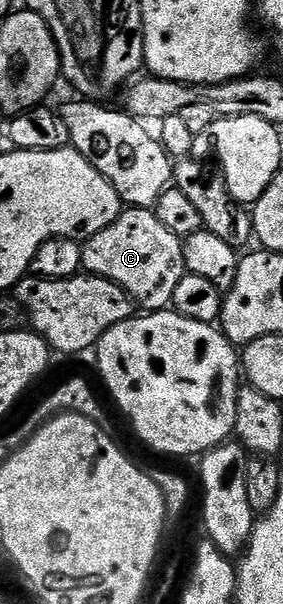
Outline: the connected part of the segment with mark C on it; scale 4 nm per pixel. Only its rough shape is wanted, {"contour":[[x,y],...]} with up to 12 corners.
{"contour":[[126,207],[82,245],[82,269],[162,311],[187,273],[183,238]]}

